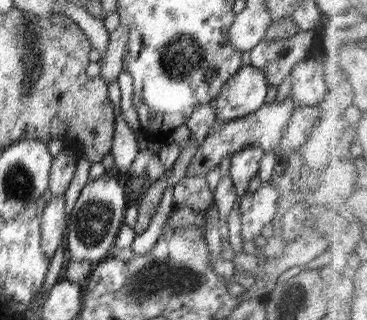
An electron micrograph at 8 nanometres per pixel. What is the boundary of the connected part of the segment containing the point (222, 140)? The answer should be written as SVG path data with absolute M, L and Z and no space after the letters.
M288 96L282 101L271 101L260 107L258 111L250 113L245 117L239 118L226 123L221 123L217 129L207 134L207 137L200 143L187 168L187 176L194 177L197 175L206 175L208 171L219 167L220 162L226 155L236 153L241 147L246 145L255 145L261 147L264 152L277 151L281 137L292 118L292 113L298 107L297 101Z

